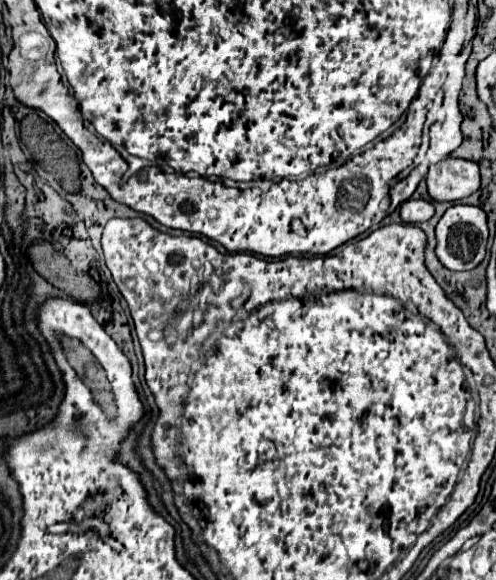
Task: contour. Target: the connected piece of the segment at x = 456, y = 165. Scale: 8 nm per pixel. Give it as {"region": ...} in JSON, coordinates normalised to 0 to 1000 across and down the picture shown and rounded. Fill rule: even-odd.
{"region":[[[903,271],[867,288],[859,316],[875,347],[923,347],[968,326],[968,291],[956,278]]]}

